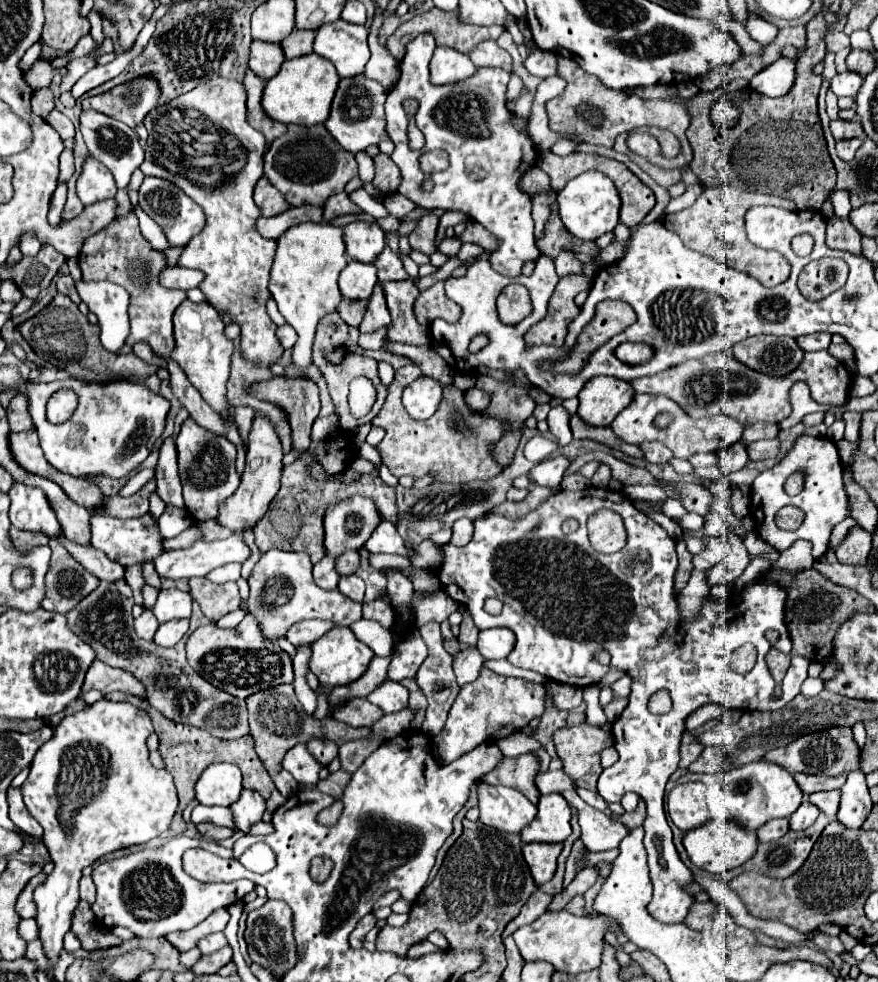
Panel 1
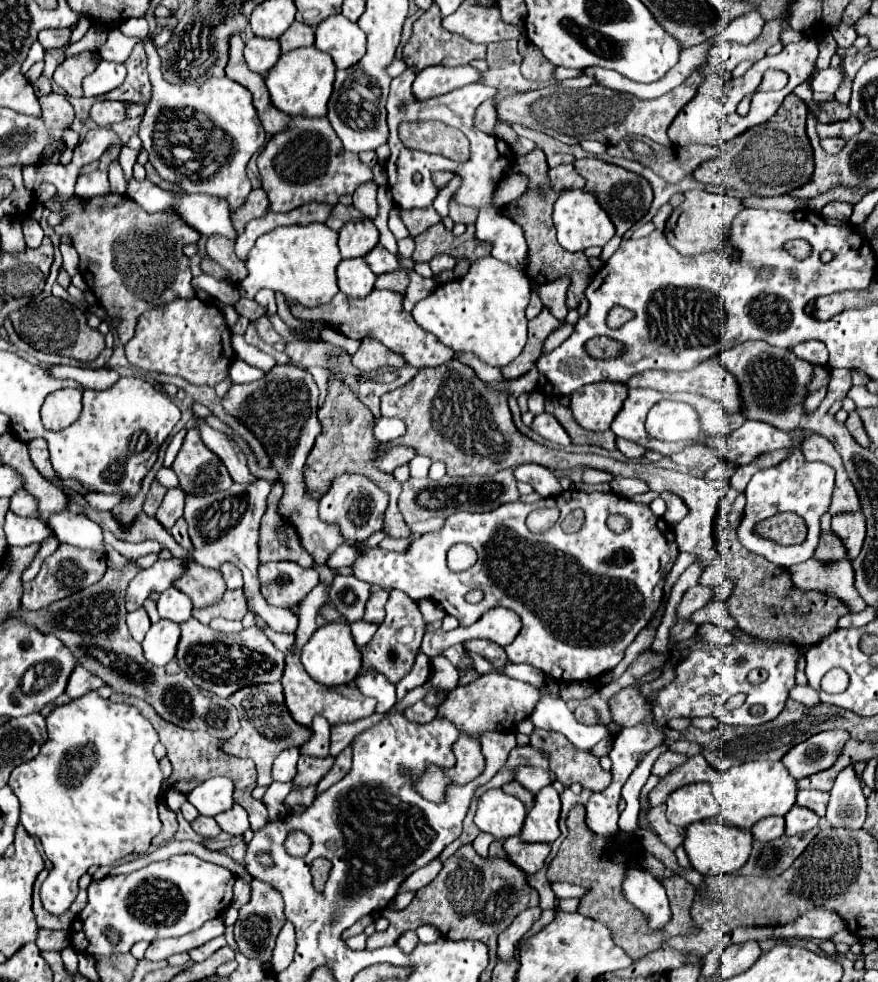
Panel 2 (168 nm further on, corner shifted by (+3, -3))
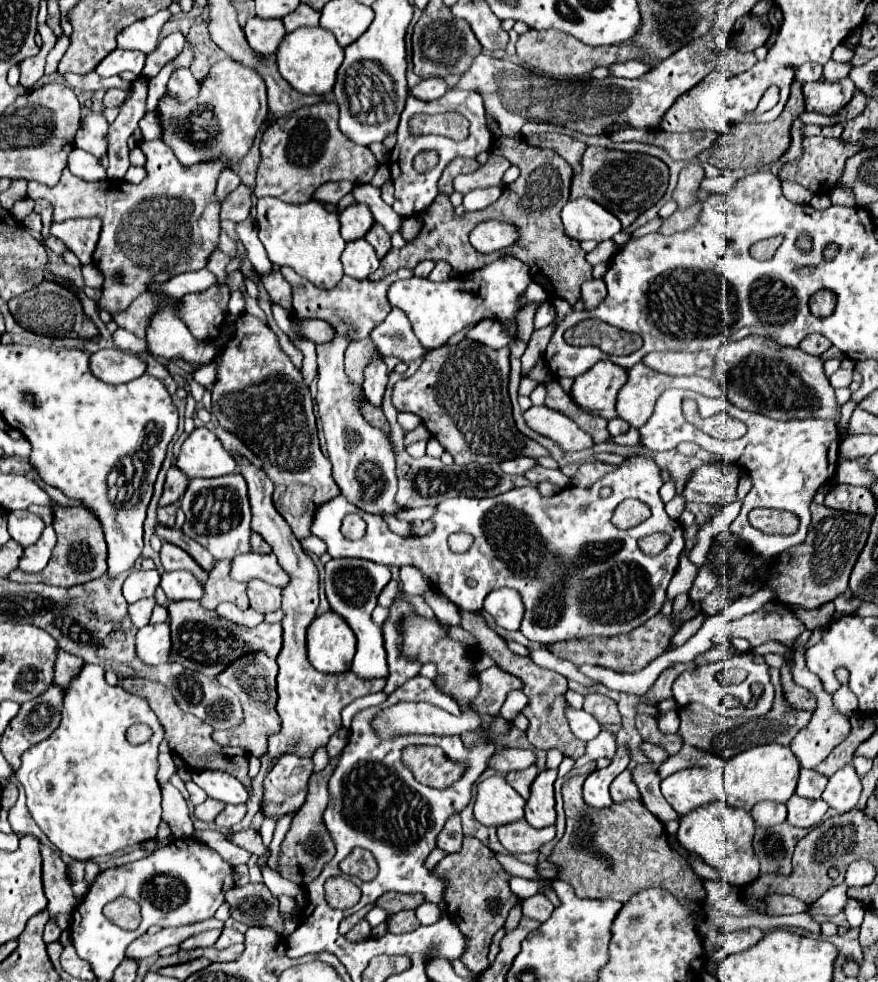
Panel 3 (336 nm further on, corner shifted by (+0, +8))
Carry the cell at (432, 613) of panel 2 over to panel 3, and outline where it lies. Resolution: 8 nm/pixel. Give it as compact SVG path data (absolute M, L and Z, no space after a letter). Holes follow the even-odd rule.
M403 566L401 568L401 588L405 588L407 594L413 594L413 596L423 596L431 584L429 580L421 574L421 570L413 568L413 566Z

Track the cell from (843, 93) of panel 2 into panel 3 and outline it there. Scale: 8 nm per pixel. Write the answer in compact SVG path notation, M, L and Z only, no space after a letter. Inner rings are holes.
M829 60L825 66L823 66L823 76L827 82L837 82L837 80L843 80L849 76L851 72L851 62L835 62L835 60Z

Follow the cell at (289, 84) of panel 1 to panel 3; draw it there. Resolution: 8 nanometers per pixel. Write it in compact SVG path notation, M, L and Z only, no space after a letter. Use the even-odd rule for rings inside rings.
M323 28L311 30L295 30L295 34L287 34L277 50L277 68L279 74L301 94L309 96L327 96L333 90L337 68L343 62L343 48L337 44L335 36Z

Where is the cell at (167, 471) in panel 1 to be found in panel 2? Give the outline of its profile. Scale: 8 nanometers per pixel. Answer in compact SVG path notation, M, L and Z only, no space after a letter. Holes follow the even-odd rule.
M168 489L166 497L156 513L156 519L162 523L164 529L170 529L182 517L182 511L184 511L184 491Z

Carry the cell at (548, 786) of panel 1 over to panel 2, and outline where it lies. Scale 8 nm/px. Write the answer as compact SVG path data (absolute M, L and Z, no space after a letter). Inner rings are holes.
M520 765L514 769L514 781L524 785L528 791L538 793L542 787L550 785L550 773L540 769L540 767L530 767L530 765Z

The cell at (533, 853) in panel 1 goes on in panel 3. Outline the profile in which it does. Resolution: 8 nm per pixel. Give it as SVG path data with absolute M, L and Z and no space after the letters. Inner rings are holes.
M525 820L503 824L497 828L499 842L511 854L527 854L539 850L543 844L555 838L555 826L547 826L541 830L531 828Z

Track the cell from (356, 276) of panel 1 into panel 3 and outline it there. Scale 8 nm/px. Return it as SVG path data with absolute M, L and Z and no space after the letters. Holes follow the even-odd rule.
M363 238L347 242L341 262L343 262L345 274L355 280L365 280L369 278L369 274L373 274L379 268L379 258L373 246L369 246Z

